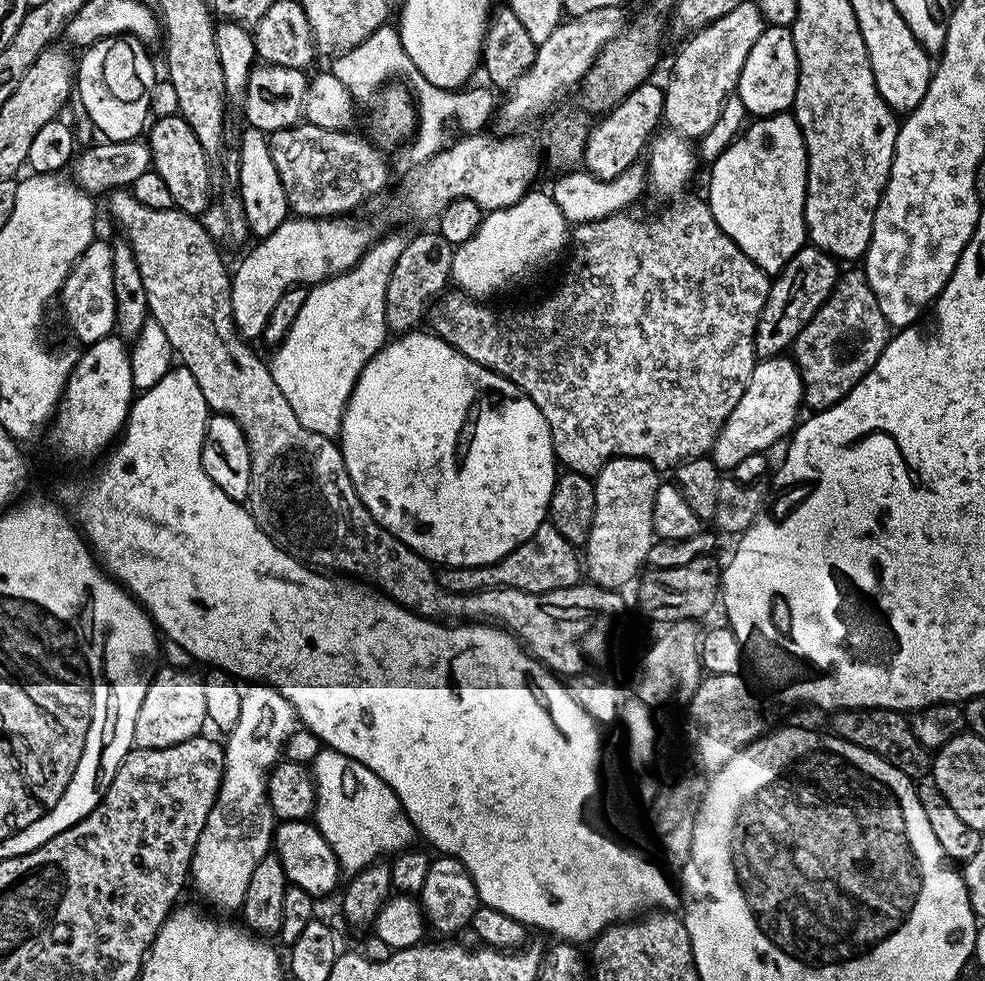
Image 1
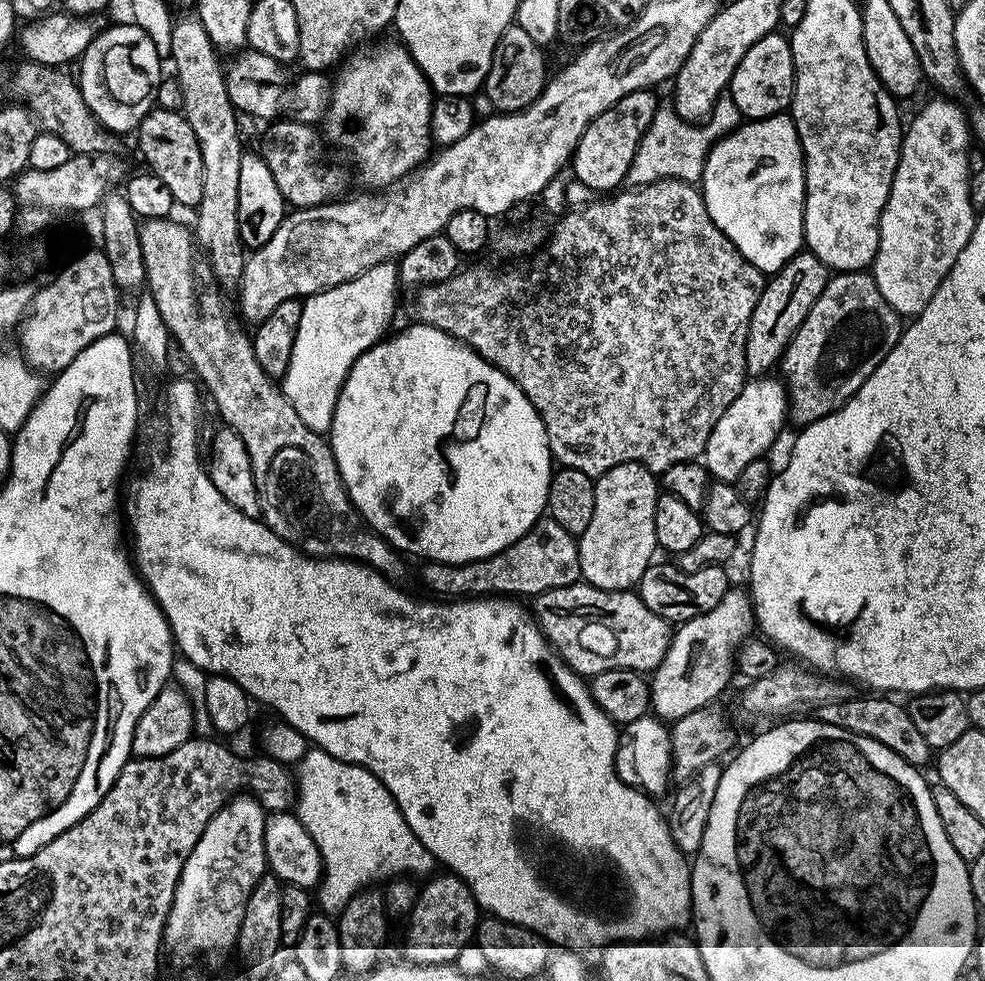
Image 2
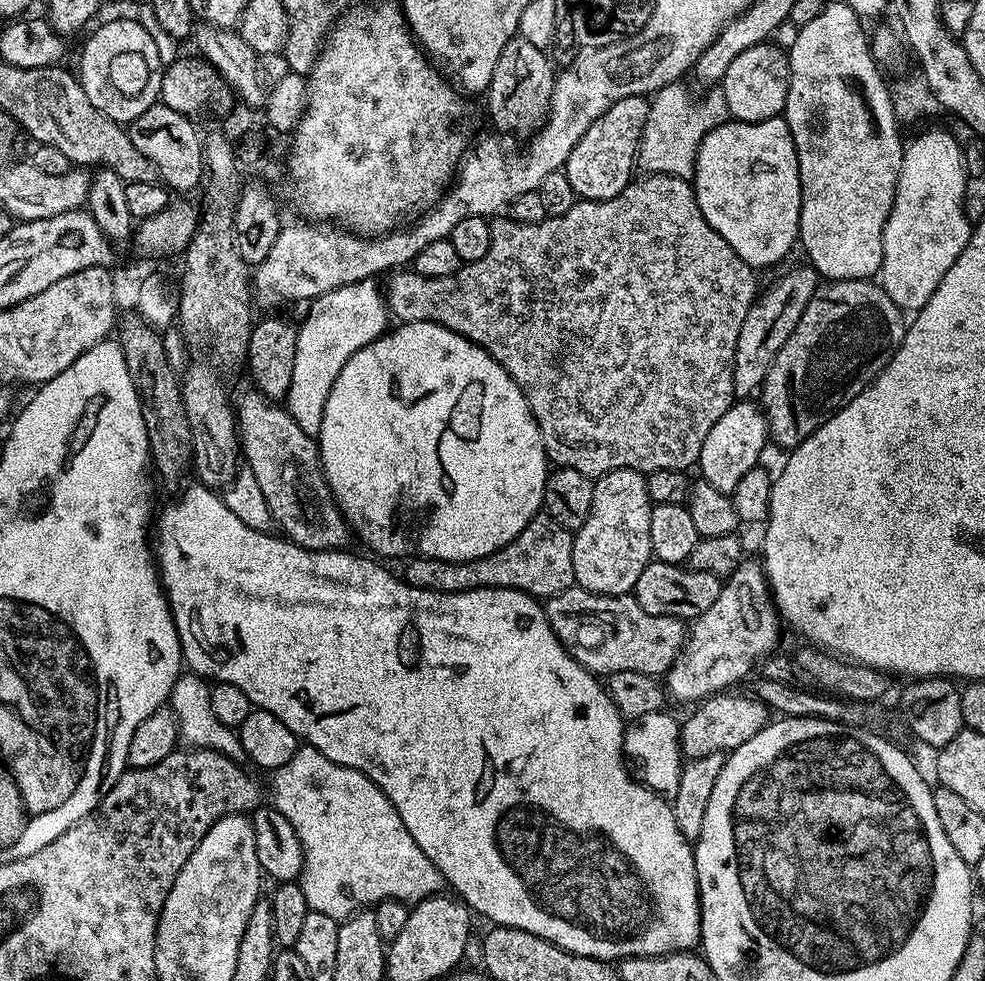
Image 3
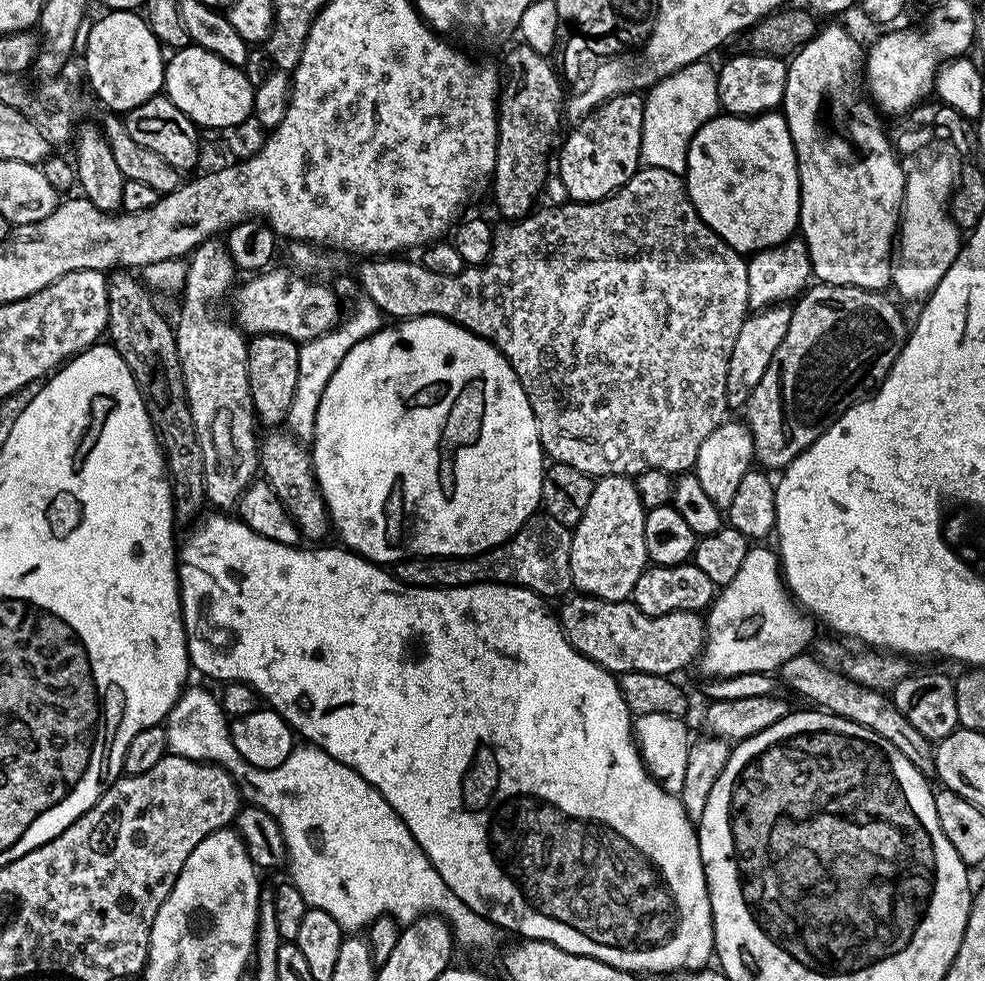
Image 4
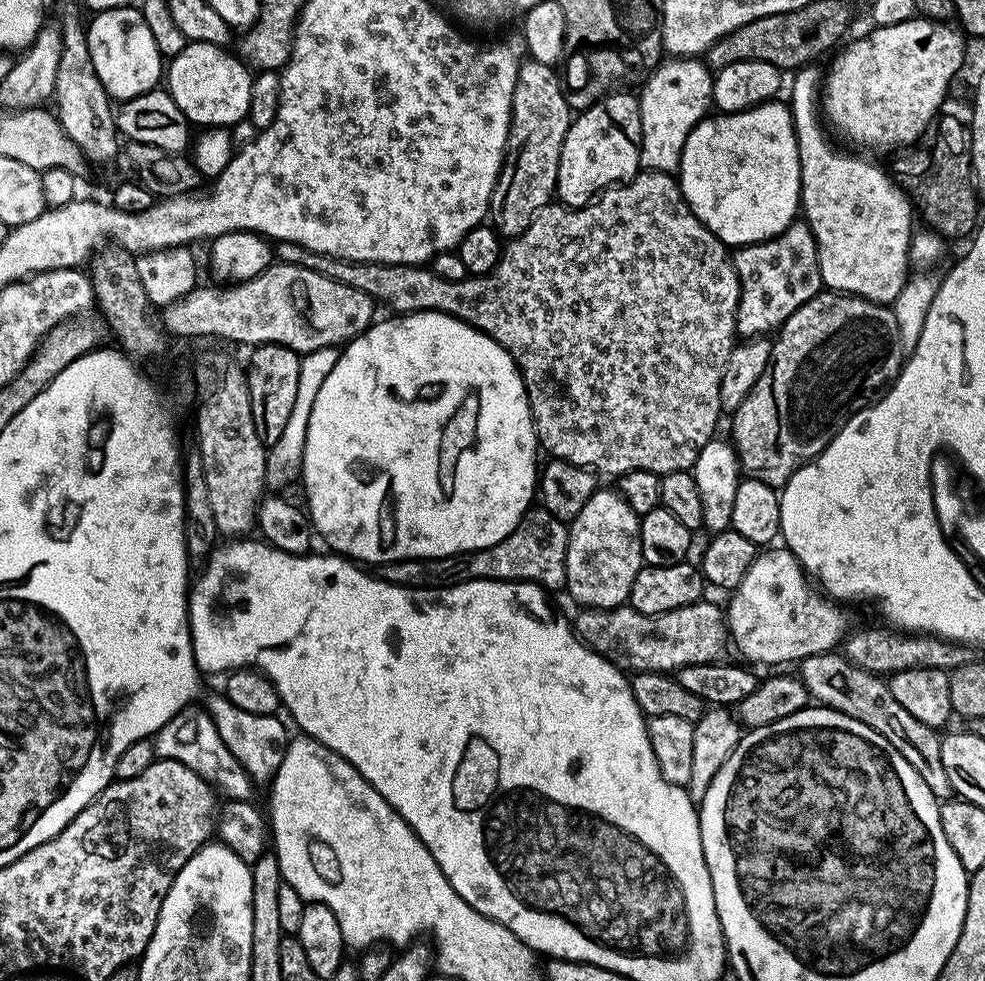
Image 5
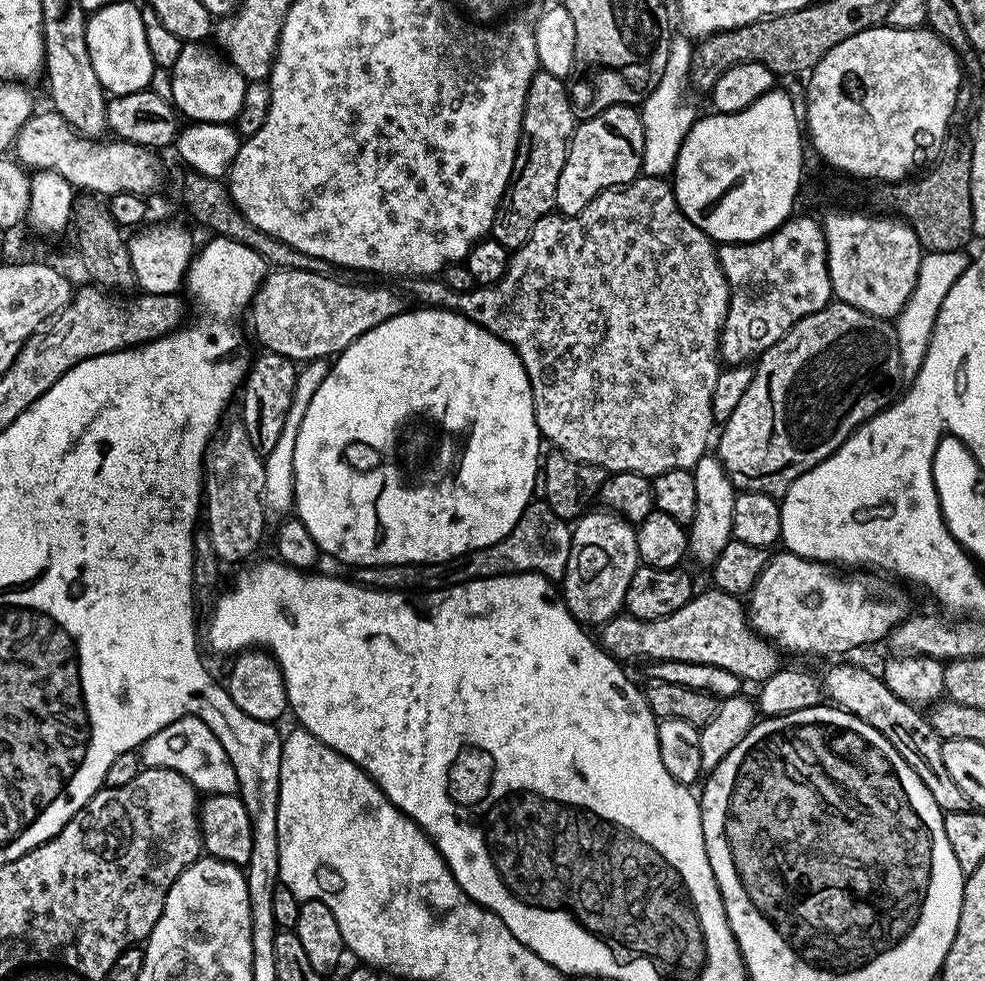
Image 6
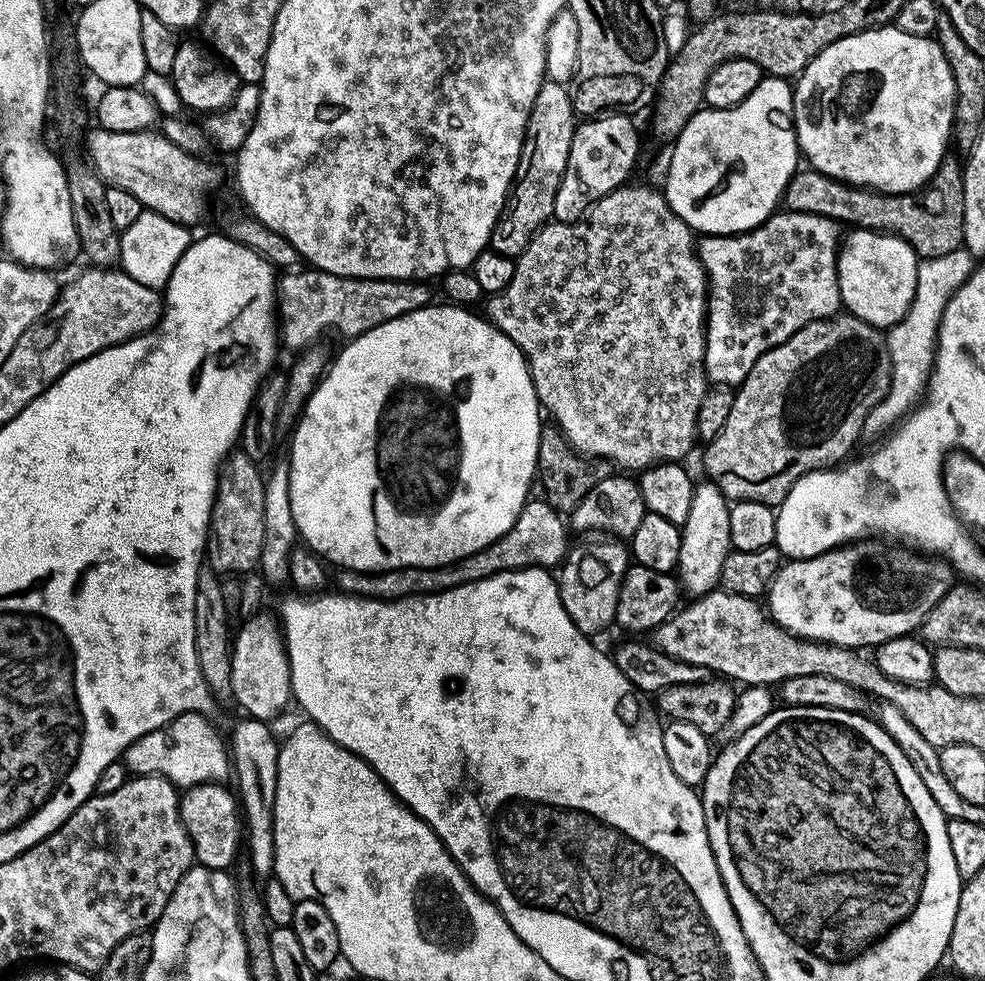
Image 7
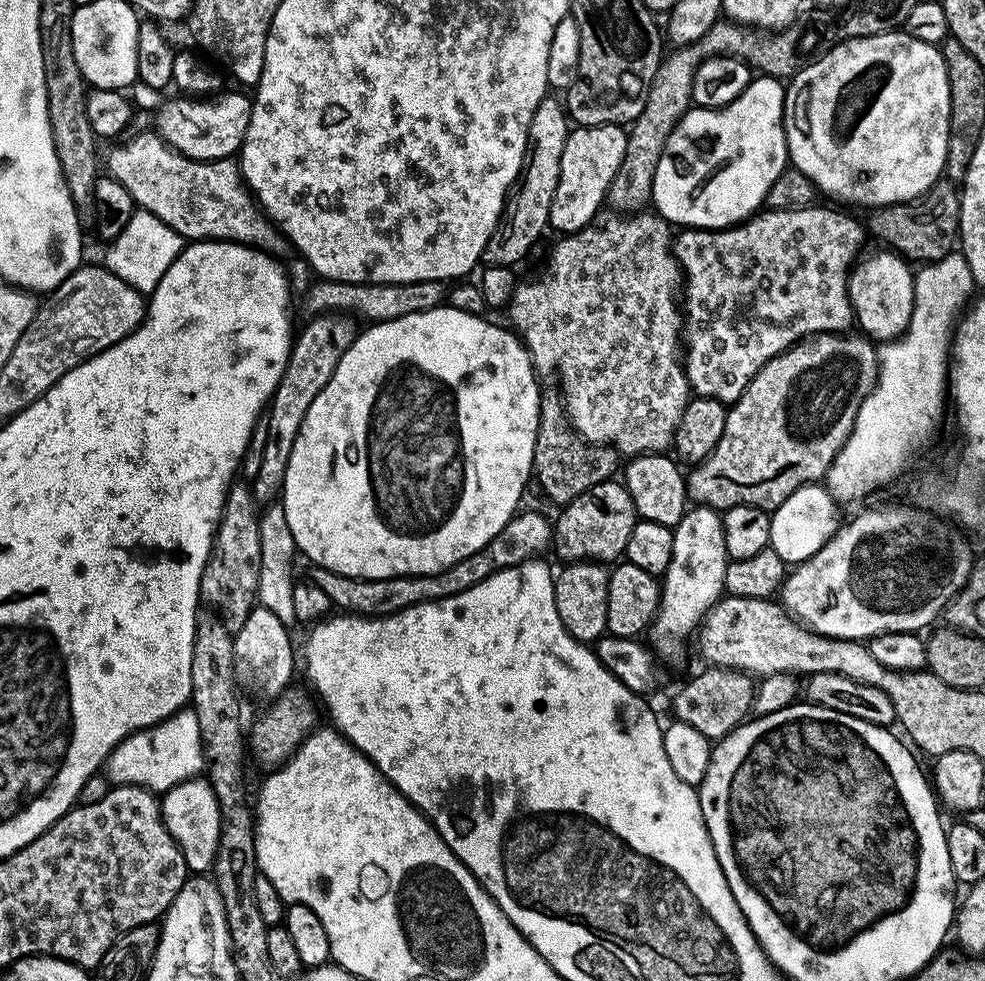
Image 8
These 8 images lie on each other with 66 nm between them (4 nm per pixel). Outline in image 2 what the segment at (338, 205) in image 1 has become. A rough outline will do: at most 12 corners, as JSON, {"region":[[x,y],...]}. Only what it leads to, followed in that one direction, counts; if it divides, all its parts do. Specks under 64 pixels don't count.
{"region":[[271,121],[258,152],[297,209],[347,193],[313,125]]}

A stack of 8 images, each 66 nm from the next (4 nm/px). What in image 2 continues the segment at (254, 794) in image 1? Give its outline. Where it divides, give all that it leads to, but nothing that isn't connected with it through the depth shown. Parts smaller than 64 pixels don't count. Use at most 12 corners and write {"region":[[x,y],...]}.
{"region":[[236,794],[182,866],[163,947],[235,949],[266,872],[265,815]]}

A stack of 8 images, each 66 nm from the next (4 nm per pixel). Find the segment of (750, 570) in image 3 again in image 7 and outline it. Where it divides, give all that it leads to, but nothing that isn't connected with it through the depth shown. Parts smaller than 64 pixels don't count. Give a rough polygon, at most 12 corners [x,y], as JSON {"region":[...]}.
{"region":[[861,538],[781,563],[782,630],[857,650],[913,635],[954,572]]}

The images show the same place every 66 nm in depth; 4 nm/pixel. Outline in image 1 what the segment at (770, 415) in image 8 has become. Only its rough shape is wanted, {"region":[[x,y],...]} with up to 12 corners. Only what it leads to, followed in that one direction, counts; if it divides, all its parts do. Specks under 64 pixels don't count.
{"region":[[845,271],[790,349],[804,404],[850,394],[893,335]]}

